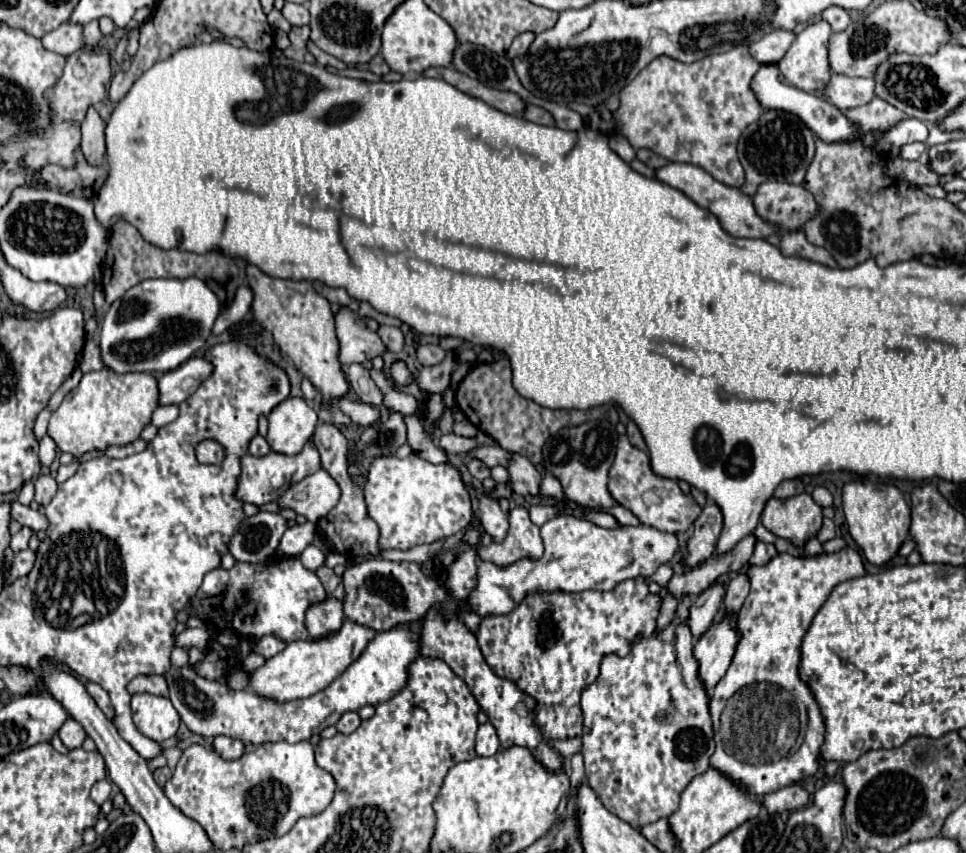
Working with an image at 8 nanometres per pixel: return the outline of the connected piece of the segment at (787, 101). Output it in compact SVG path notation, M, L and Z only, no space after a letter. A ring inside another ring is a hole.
M762 65L760 71L754 75L752 89L754 89L760 105L764 105L766 109L782 109L782 111L798 115L824 141L848 141L856 135L856 127L850 125L848 119L834 105L828 105L828 101L820 101L820 97L816 97L814 93L806 93L788 83L780 83L778 75L780 73L778 73L776 65Z

